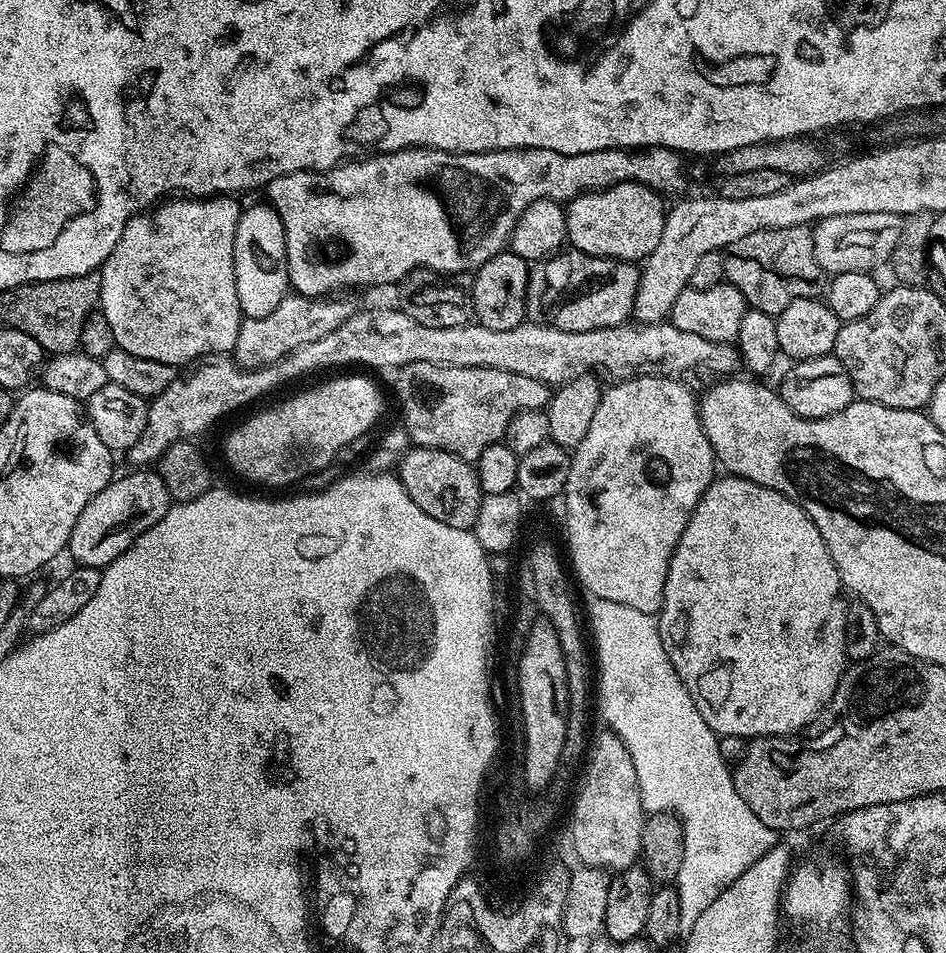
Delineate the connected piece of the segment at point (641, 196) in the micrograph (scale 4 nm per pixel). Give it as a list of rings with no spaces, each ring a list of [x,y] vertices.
[[[632,180],[615,184],[612,188],[600,188],[596,192],[582,192],[566,204],[567,243],[575,251],[591,256],[643,261],[654,246],[658,246],[658,238],[662,238],[666,204],[660,200],[663,200],[661,193]]]

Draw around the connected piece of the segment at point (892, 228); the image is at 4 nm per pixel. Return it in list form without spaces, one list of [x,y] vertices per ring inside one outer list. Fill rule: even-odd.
[[[846,214],[817,220],[811,229],[814,242],[814,258],[824,267],[825,273],[837,272],[872,272],[879,264],[887,265],[892,258],[892,251],[898,242],[901,217],[894,214]]]

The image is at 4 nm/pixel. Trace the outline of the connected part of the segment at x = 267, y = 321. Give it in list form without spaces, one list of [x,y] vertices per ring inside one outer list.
[[[288,294],[273,311],[264,318],[245,319],[238,330],[238,342],[234,349],[234,359],[242,368],[261,368],[278,362],[286,354],[314,342],[317,338],[326,338],[330,330],[338,330],[342,322],[349,320],[357,312],[357,305],[348,300],[336,298],[313,298],[299,294]]]

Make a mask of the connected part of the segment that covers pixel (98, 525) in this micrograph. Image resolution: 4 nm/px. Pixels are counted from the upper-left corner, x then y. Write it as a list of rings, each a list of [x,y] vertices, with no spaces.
[[[132,470],[129,476],[117,475],[100,491],[97,496],[90,498],[86,510],[78,514],[78,522],[74,522],[74,530],[68,539],[67,555],[76,559],[75,563],[81,568],[107,568],[110,562],[114,562],[129,546],[134,543],[154,522],[158,522],[168,512],[173,498],[166,490],[166,482],[162,482],[159,471],[156,470]]]

